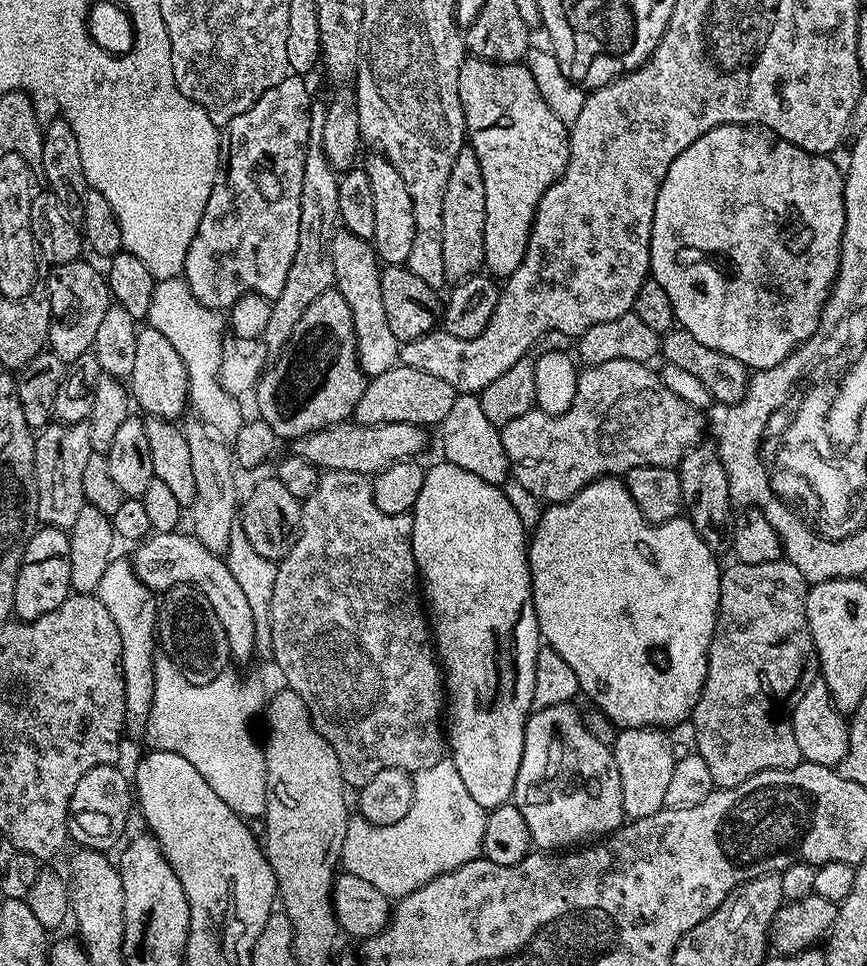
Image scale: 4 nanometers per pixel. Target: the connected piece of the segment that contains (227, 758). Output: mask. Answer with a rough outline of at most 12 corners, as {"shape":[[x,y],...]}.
{"shape":[[155,660],[145,741],[182,755],[222,802],[263,817],[250,720],[266,692]]}

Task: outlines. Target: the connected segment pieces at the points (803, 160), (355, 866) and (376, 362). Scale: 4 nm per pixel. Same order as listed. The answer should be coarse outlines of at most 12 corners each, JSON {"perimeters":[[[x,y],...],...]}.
{"perimeters":[[[751,124],[666,170],[651,279],[749,370],[820,325],[845,173]],[[452,759],[402,822],[352,822],[343,871],[390,898],[481,859],[488,812]],[[340,230],[332,240],[334,287],[354,318],[368,378],[400,359],[390,334],[369,241]]]}

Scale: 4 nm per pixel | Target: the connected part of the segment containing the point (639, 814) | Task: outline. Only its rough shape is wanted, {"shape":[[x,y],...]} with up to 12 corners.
{"shape":[[659,728],[610,745],[629,821],[659,812],[677,753]]}

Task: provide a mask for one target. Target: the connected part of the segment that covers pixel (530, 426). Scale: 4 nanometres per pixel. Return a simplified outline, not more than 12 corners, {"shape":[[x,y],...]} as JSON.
{"shape":[[647,363],[585,367],[563,415],[500,428],[545,505],[705,439]]}

